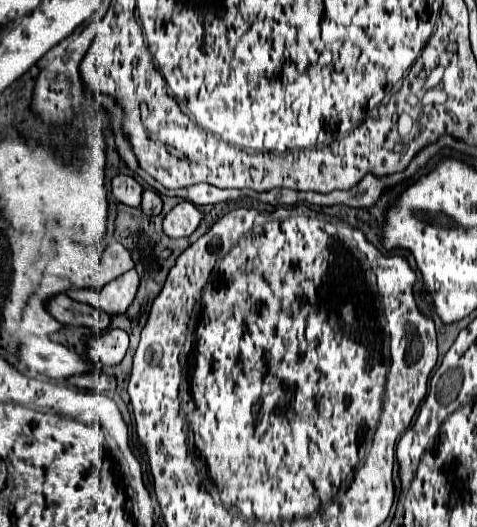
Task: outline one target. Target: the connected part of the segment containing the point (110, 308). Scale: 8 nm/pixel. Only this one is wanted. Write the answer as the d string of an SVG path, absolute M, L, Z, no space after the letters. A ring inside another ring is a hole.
M132 269L132 271L124 273L122 277L118 277L116 281L108 283L100 293L88 291L88 289L78 289L78 291L70 291L68 295L76 301L90 303L110 315L122 315L132 305L138 285L140 285L140 277L138 277L136 269Z

